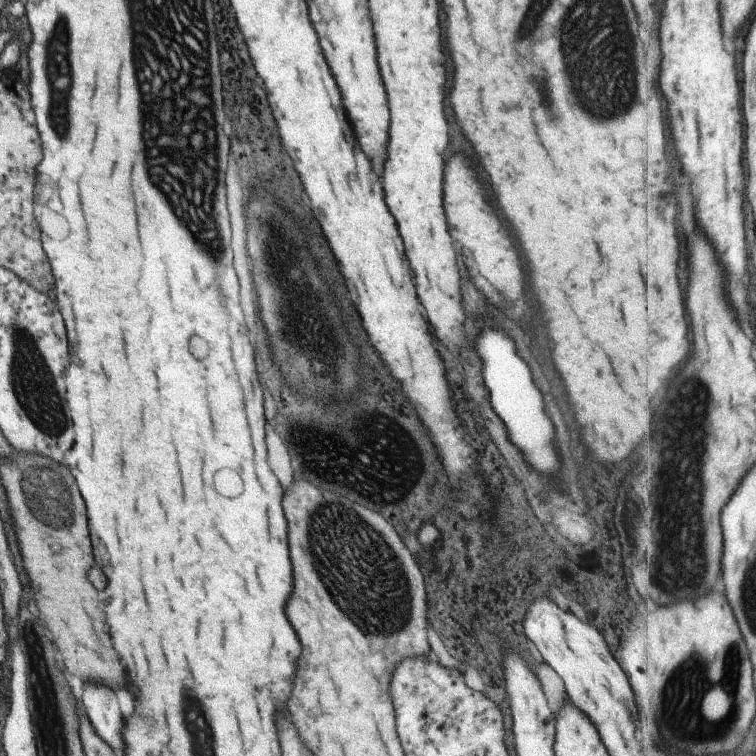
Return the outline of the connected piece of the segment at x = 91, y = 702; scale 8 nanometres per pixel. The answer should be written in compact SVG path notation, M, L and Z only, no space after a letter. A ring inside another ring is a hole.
M83 682L83 692L81 692L82 710L87 714L91 726L95 732L113 748L113 750L123 750L121 742L121 712L117 706L115 692L109 686L103 684L91 684Z

